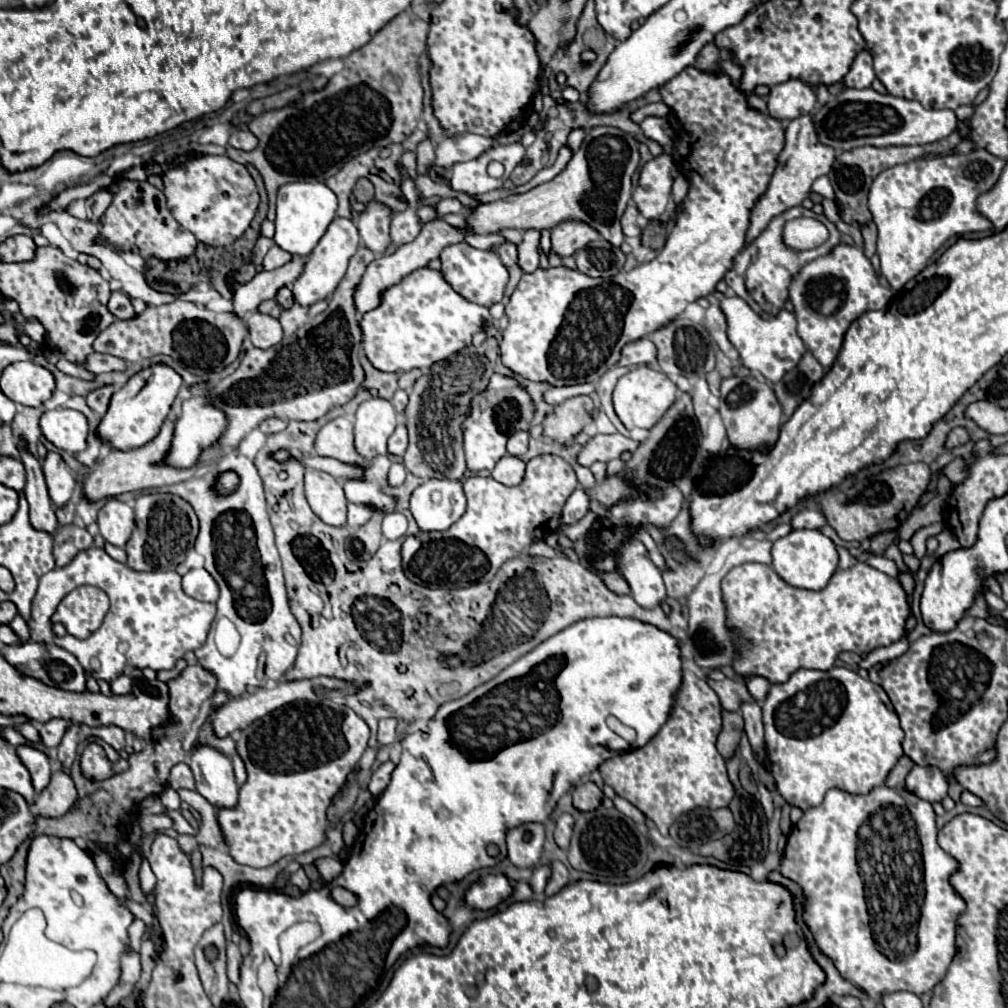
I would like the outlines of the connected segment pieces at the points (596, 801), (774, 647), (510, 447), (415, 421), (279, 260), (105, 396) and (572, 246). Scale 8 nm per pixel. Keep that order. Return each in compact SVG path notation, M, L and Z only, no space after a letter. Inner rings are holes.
M585 782L581 786L573 788L573 806L581 812L589 812L601 806L603 800L603 792L597 788L595 782Z
M749 562L727 572L721 592L727 610L725 624L737 644L733 670L763 674L771 684L785 682L801 668L831 670L843 650L869 654L879 646L889 646L905 634L905 618L909 616L899 580L863 562L849 570L837 570L819 592L789 586L771 566Z
M515 432L515 434L511 434L511 438L507 440L507 452L511 456L521 456L521 454L527 452L527 442L529 442L527 432Z
M489 336L475 348L467 346L461 352L437 362L415 382L409 404L405 408L405 426L409 432L409 446L403 454L405 468L419 478L463 478L467 474L463 454L463 422L475 394L487 388L499 358L497 338Z
M273 246L273 248L265 254L265 258L263 258L263 270L275 270L275 268L287 264L291 258L293 258L293 256L291 256L289 252L281 250L279 246Z
M103 386L103 388L99 388L99 390L93 390L93 392L87 396L87 406L97 414L97 418L101 418L101 416L107 412L111 394L113 394L113 388L111 388L111 386Z
M573 218L571 222L559 222L559 226L551 230L551 244L559 256L573 256L595 238L599 238L599 234L595 234L587 222L575 222Z

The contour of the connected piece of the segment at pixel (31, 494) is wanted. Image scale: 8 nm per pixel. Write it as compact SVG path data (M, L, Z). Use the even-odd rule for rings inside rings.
M19 442L17 448L21 450L21 462L23 462L25 472L27 472L27 486L23 492L25 492L27 502L29 502L31 522L35 528L53 534L53 530L57 526L57 518L55 518L55 510L53 510L49 494L47 494L41 462L27 450L25 442Z

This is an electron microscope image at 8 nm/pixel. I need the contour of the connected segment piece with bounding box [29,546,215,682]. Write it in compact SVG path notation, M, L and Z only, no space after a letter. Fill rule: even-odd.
M91 546L89 550L79 552L67 566L55 568L41 576L29 628L31 640L45 644L55 642L57 646L71 652L87 674L111 682L135 668L153 668L155 672L173 668L185 652L197 650L205 642L213 618L215 604L199 602L187 596L181 588L181 576L177 572L135 572L113 560L103 548ZM83 584L101 588L109 596L111 608L105 616L105 622L85 640L77 640L73 636L57 638L51 632L49 618L63 596Z

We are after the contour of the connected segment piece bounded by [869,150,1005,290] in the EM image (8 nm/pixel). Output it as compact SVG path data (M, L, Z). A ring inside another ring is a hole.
M973 150L969 154L951 154L941 158L921 158L907 164L899 164L883 170L869 190L869 210L873 210L873 222L879 230L877 254L881 260L881 272L893 290L901 290L911 278L915 278L929 262L929 258L951 238L969 232L993 230L991 222L975 212L975 200L979 194L991 190L997 182L1005 160L991 156L985 150Z

